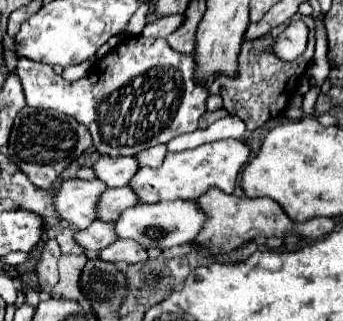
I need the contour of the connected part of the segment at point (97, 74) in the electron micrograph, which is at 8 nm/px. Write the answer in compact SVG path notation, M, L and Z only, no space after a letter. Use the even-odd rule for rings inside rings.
M132 37L122 41L112 53L92 65L88 77L78 81L64 81L60 75L52 71L52 67L42 63L32 63L30 59L18 59L16 75L20 77L26 105L40 107L40 109L56 109L60 113L72 115L80 123L84 123L94 139L94 147L102 155L136 155L148 147L168 143L170 139L196 131L200 115L206 111L206 85L194 83L194 55L180 55L168 47L166 39L162 37Z

